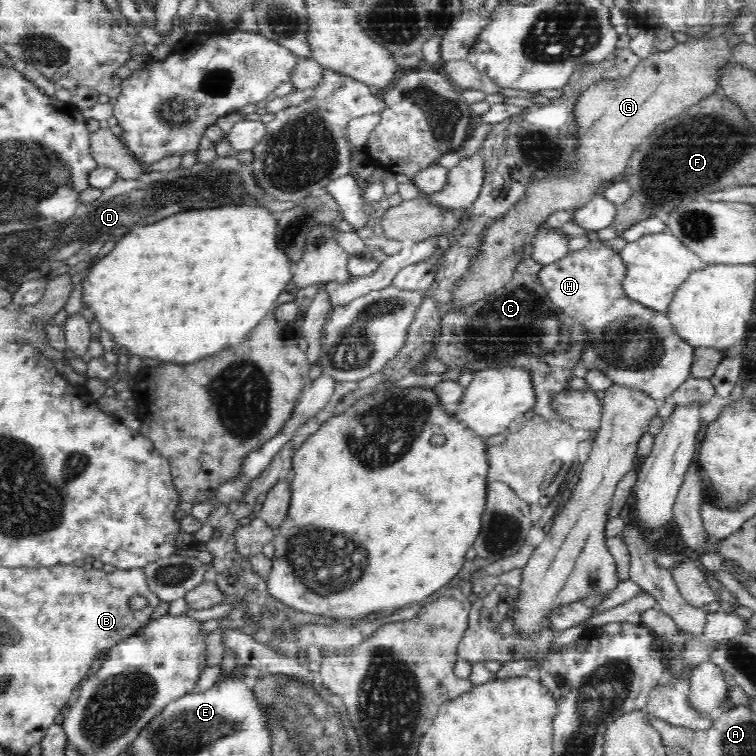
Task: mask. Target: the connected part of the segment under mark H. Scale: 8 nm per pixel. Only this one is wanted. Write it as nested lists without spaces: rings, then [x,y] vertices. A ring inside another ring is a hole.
[[[591,243],[587,249],[570,253],[554,264],[543,266],[539,277],[553,302],[586,327],[590,346],[584,349],[583,360],[587,363],[587,368],[599,368],[615,383],[638,386],[652,395],[652,398],[662,401],[691,375],[695,346],[676,334],[675,326],[667,314],[654,313],[625,297],[621,285],[624,274],[624,263],[618,253],[601,244]]]

